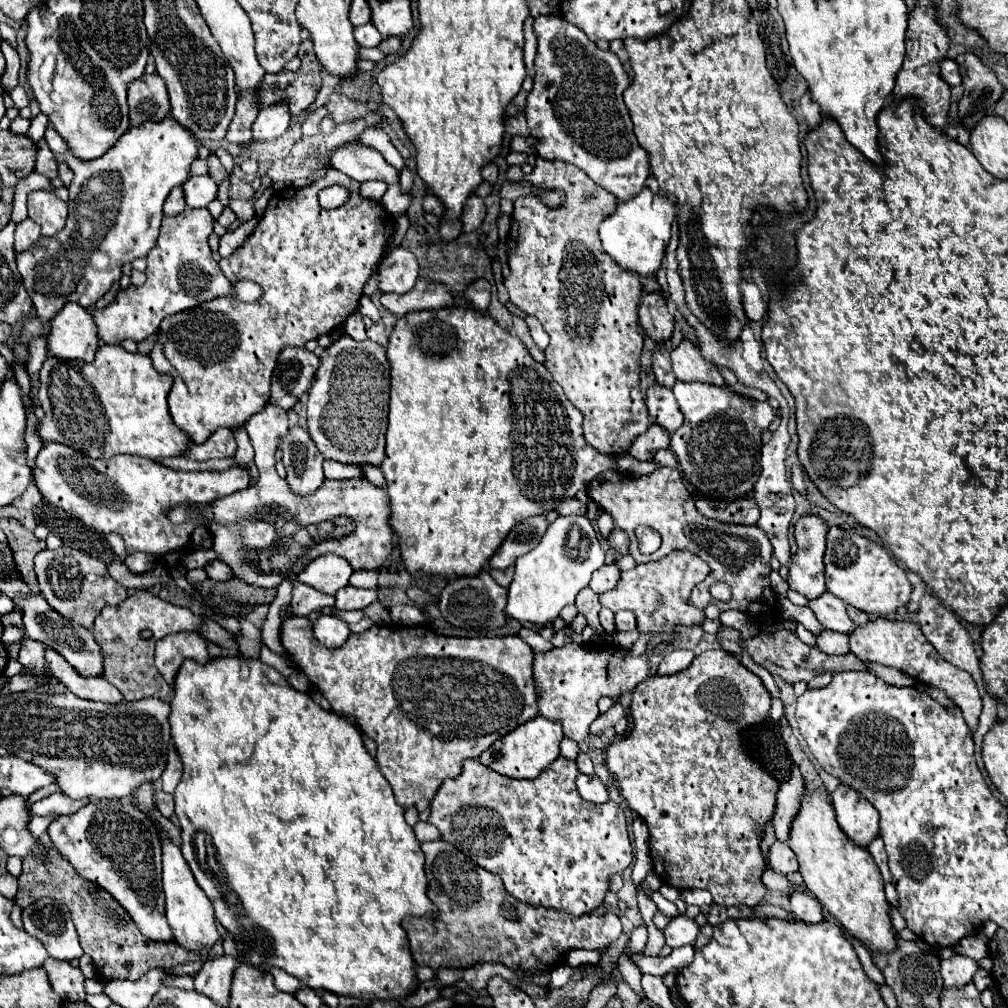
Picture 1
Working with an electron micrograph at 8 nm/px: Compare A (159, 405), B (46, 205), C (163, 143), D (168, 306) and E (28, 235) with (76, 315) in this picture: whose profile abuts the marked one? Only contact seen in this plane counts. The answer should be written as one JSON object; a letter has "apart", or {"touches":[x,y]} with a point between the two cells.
{"A":{"touches":[76,359]},"B":"apart","C":{"touches":[56,314]},"D":{"touches":[95,326]},"E":"apart"}

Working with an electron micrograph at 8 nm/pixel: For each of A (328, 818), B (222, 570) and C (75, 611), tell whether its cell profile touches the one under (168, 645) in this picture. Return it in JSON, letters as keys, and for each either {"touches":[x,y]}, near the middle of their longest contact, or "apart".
{"A":{"touches":[182,664]},"B":"apart","C":"apart"}

